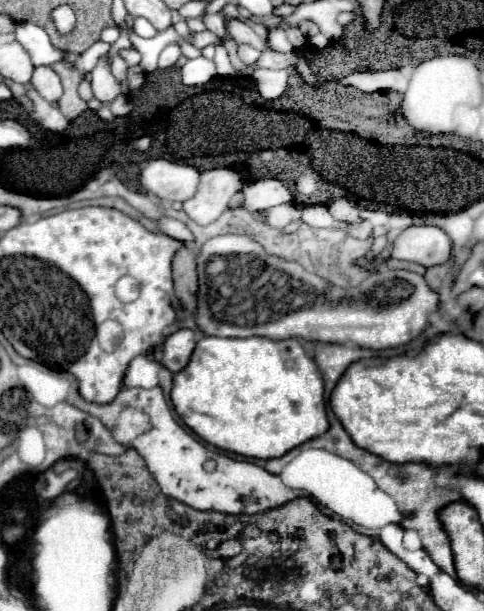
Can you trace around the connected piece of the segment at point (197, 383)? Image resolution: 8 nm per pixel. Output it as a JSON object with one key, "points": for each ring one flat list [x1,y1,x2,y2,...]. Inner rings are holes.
{"points":[[201,338,189,368,175,374,171,402,199,438,251,458,279,458,329,430,323,376,297,338]]}

